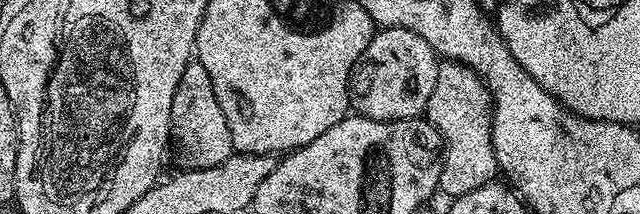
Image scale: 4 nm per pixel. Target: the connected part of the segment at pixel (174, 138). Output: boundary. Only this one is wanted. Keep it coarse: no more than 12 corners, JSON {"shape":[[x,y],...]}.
{"shape":[[185,66],[172,97],[179,166],[214,167],[233,152],[211,78]]}

